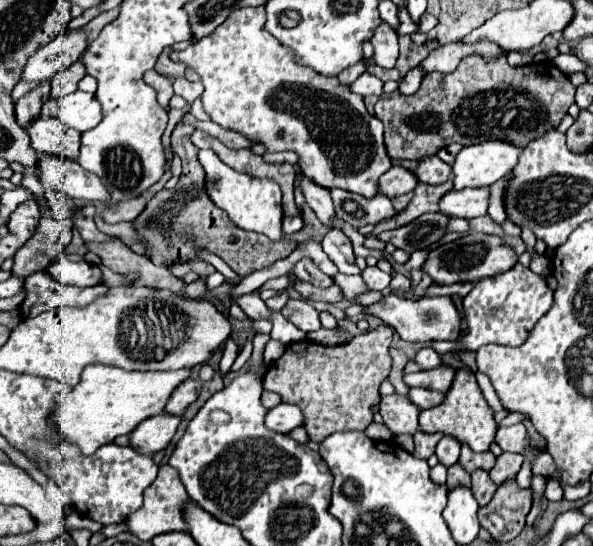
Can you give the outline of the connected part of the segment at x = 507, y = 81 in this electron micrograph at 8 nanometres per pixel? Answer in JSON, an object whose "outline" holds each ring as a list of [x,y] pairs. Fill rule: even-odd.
{"outline":[[[481,55],[463,57],[459,67],[453,73],[429,73],[423,77],[423,83],[415,95],[397,95],[379,99],[375,103],[375,117],[385,125],[385,147],[391,159],[423,159],[435,155],[439,149],[449,143],[461,143],[463,147],[485,143],[491,139],[503,139],[505,143],[515,143],[515,147],[527,147],[531,139],[545,135],[551,129],[557,129],[561,119],[567,115],[575,97],[575,85],[565,73],[561,73],[551,61],[531,63],[525,67],[511,67],[507,57],[485,59]]]}

